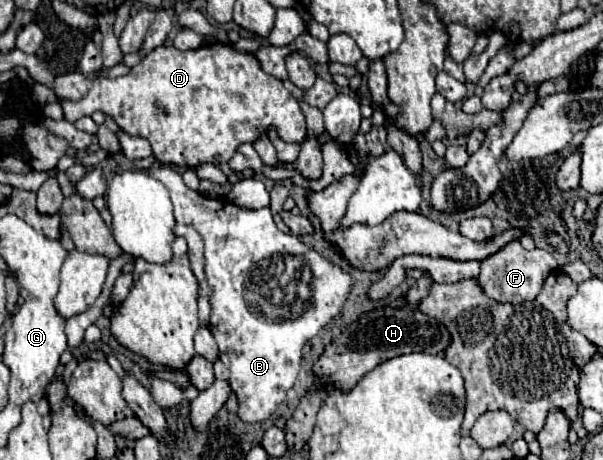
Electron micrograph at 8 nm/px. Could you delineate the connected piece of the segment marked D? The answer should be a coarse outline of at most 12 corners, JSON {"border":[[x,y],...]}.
{"border":[[230,44],[158,46],[98,76],[100,110],[158,162],[228,162],[274,126],[302,142],[284,84]]}

